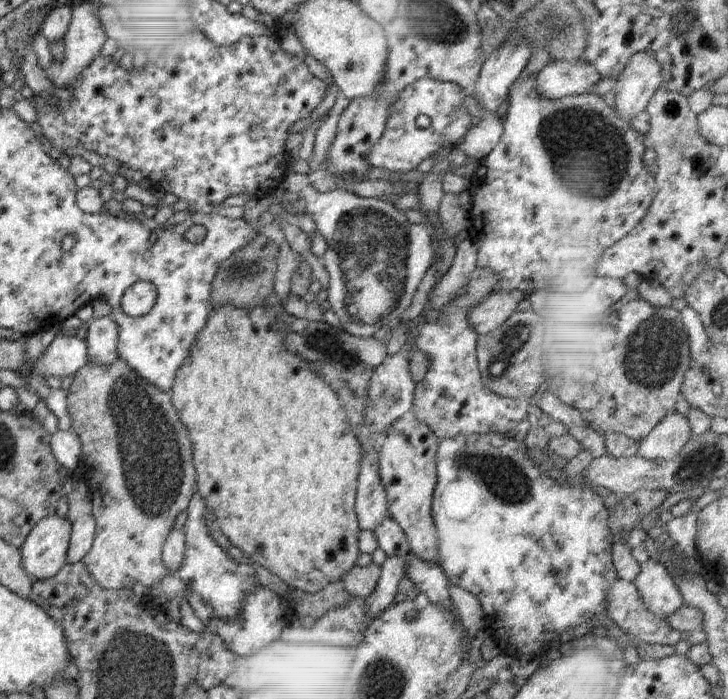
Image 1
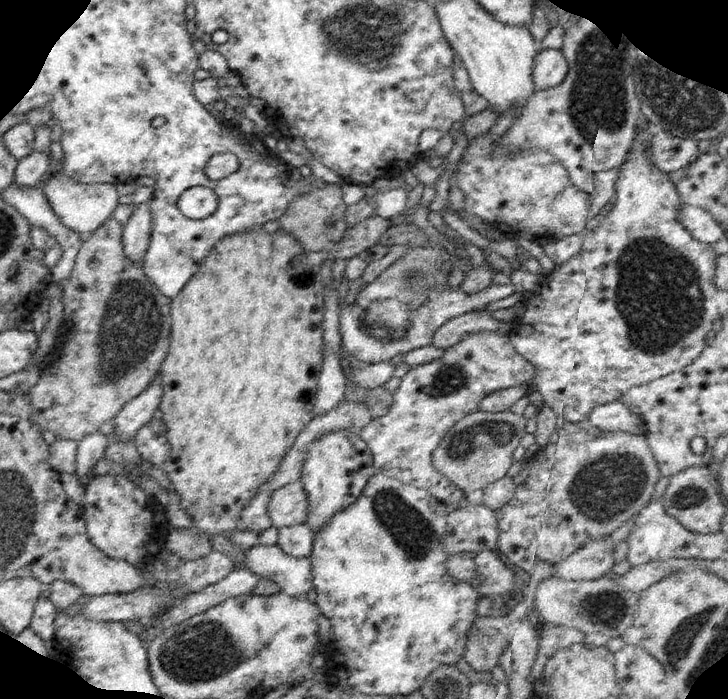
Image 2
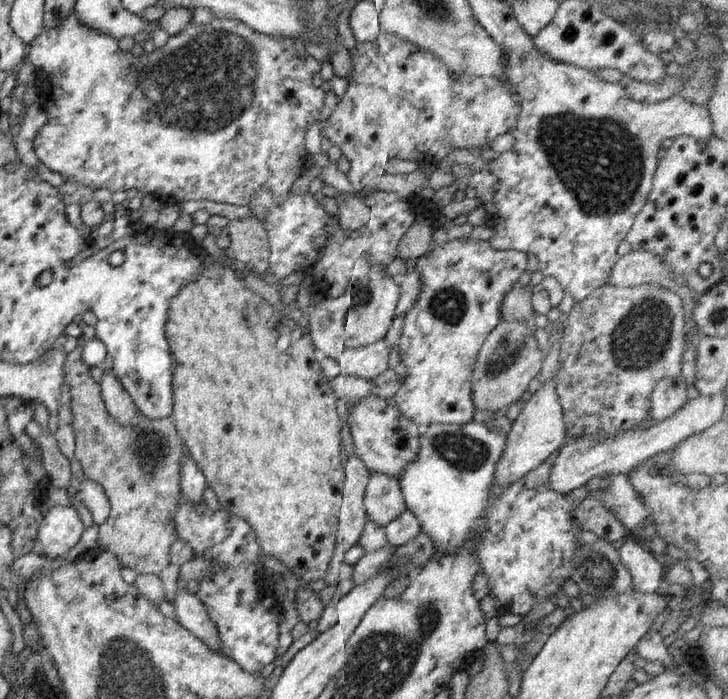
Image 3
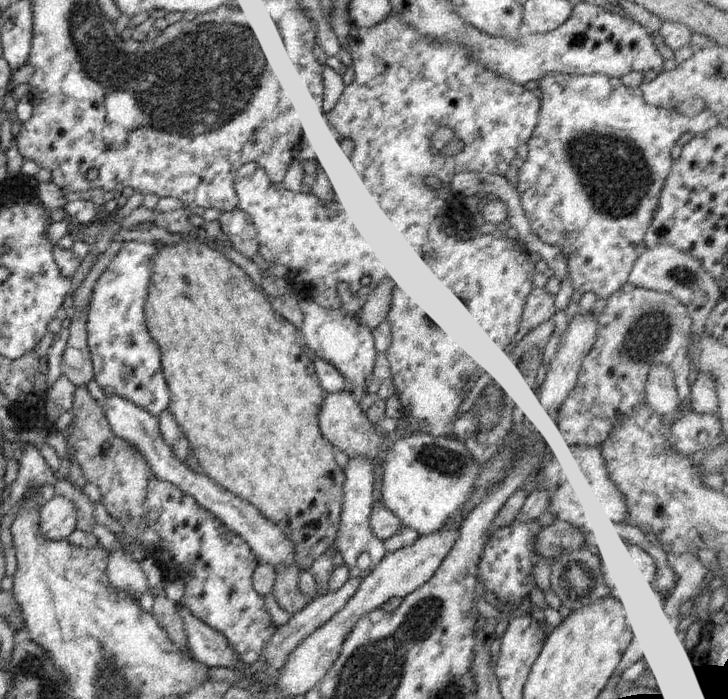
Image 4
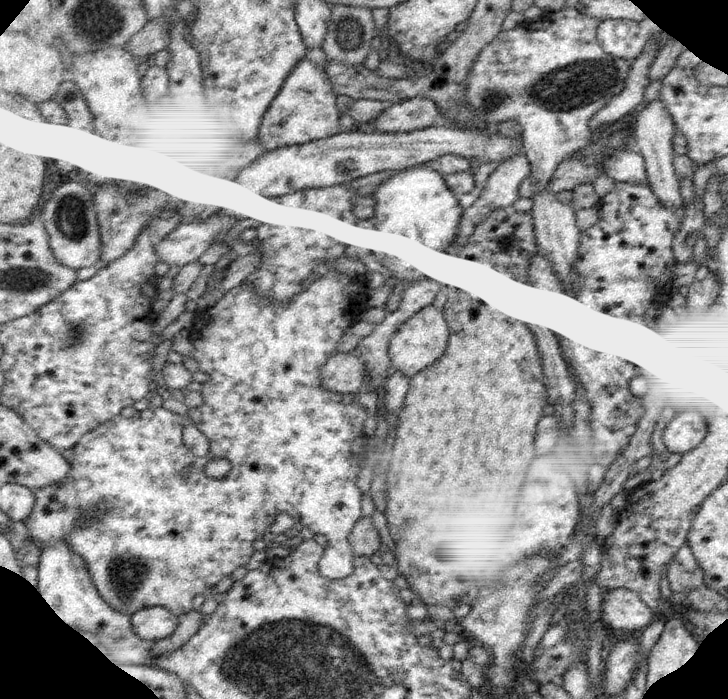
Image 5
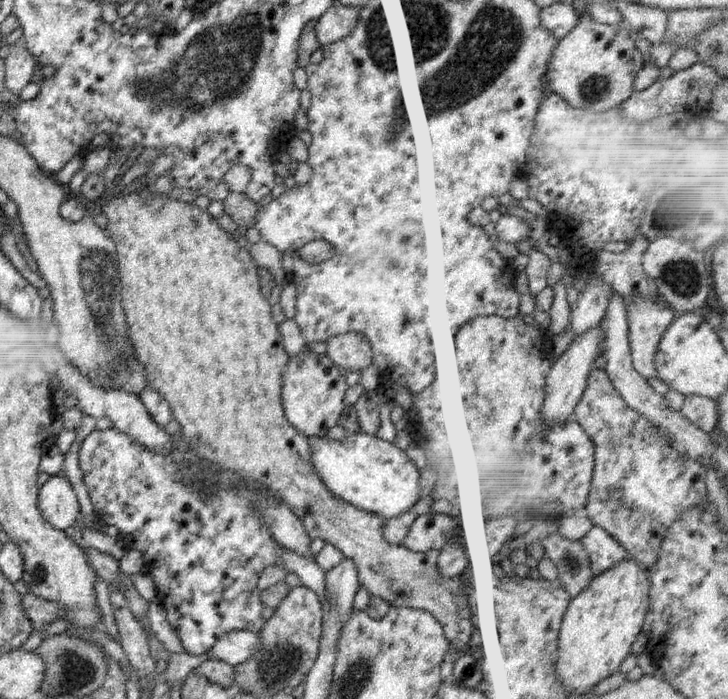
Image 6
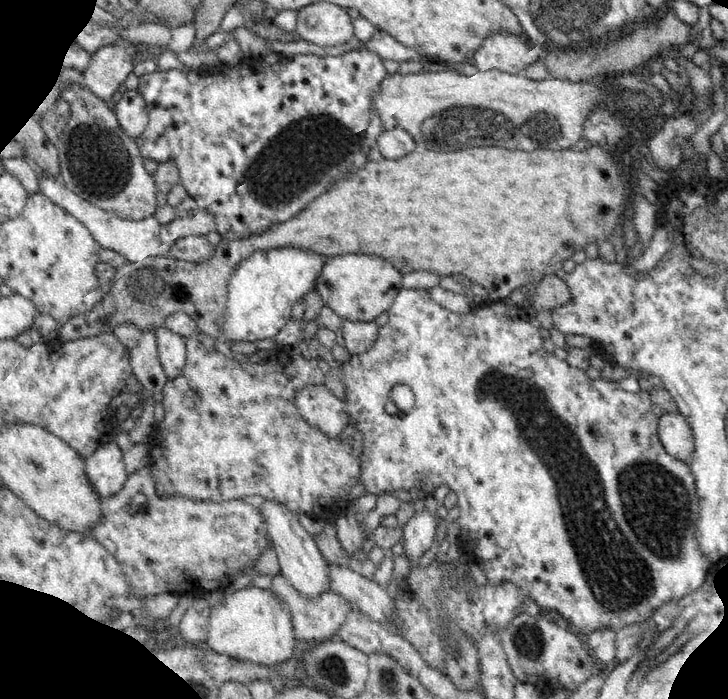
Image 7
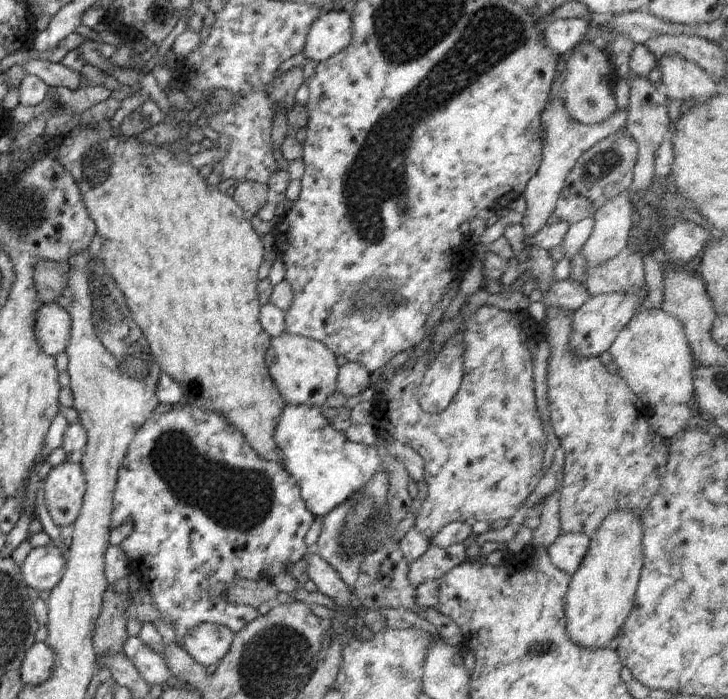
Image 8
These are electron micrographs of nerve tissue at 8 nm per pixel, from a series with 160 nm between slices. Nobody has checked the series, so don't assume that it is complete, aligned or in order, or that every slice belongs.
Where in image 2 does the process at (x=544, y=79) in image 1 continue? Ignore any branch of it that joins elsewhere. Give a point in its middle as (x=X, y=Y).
(x=699, y=224)

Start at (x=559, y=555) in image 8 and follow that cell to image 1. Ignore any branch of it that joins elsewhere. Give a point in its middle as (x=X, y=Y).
(x=659, y=594)

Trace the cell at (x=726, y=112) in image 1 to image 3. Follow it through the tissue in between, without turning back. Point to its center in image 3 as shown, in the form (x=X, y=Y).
(x=583, y=160)

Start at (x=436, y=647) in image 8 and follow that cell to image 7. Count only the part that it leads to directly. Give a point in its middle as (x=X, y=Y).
(x=7, y=317)

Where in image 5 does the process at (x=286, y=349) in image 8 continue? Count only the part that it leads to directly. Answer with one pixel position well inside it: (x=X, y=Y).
(x=421, y=339)

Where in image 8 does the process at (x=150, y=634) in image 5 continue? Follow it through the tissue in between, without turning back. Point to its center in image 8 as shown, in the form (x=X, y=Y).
(x=331, y=33)

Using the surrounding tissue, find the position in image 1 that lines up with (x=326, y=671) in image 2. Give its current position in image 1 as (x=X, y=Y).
(x=495, y=634)

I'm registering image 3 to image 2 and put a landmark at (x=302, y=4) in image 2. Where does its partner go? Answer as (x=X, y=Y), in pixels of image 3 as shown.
(x=128, y=87)

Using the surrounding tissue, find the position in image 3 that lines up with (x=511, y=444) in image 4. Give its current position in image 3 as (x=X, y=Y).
(x=516, y=430)

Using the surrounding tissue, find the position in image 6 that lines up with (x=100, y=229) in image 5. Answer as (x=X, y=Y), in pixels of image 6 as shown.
(x=652, y=293)

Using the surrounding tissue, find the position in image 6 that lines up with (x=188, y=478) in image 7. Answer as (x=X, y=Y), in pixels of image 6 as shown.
(x=564, y=469)

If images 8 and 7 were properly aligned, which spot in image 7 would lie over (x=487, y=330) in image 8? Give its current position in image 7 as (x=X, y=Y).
(x=344, y=468)

